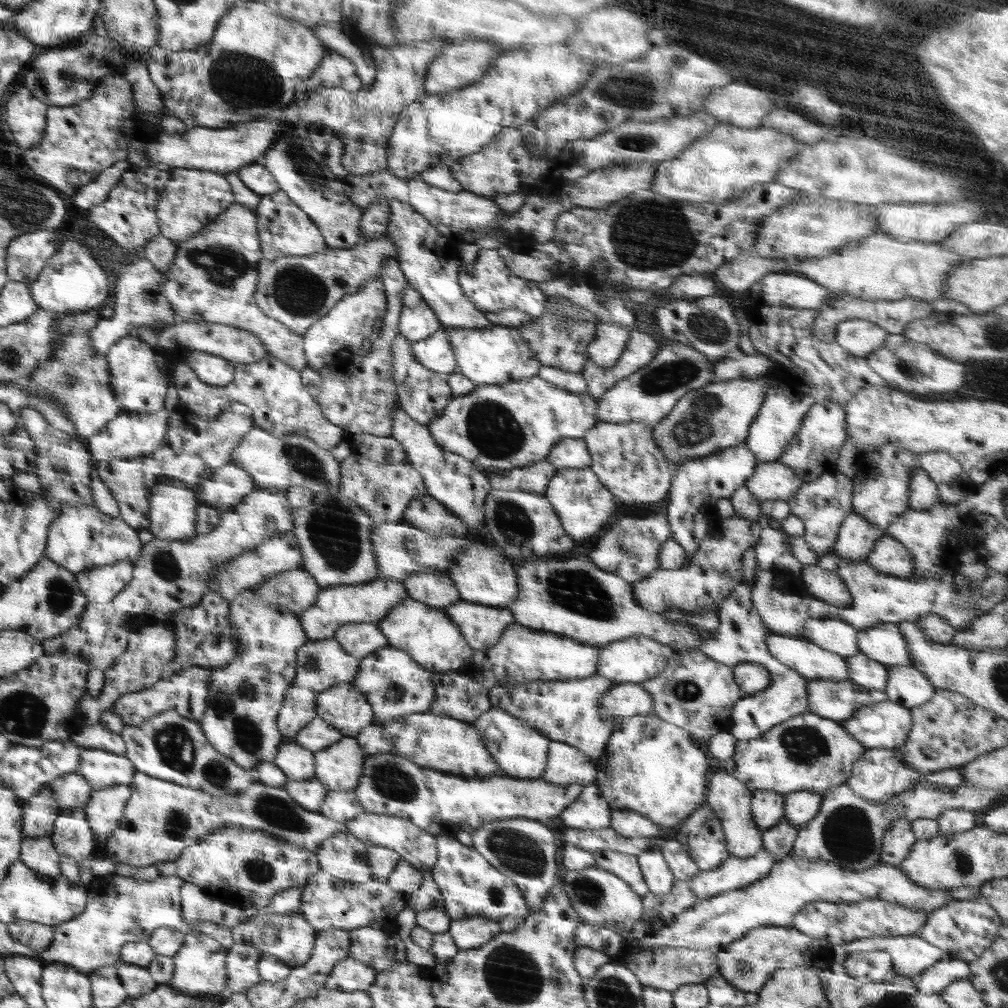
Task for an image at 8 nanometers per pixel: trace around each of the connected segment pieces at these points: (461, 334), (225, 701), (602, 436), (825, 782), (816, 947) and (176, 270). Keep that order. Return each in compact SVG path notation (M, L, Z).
M490 325L479 329L444 327L455 353L457 372L479 384L506 384L510 381L531 379L540 370L540 361L525 343L517 327Z
M255 587L239 592L230 602L230 621L235 632L239 635L239 654L232 662L224 667L210 667L210 681L207 684L207 707L198 722L203 727L207 740L221 753L231 757L241 769L245 771L256 770L260 762L273 762L279 752L282 735L276 724L278 711L286 702L288 690L292 681L298 675L299 648L308 641L299 615L280 609L278 604L267 604L255 596Z
M634 421L626 423L604 423L600 422L596 428L584 436L583 440L588 448L588 453L592 457L591 470L596 474L598 480L615 496L616 500L626 507L632 504L644 506L662 506L665 505L671 489L671 482L678 472L678 465L672 465L664 453L660 451L654 438L655 426L646 425Z
M806 710L758 738L739 740L734 754L723 761L722 766L752 792L772 790L786 795L796 791L810 791L823 795L829 788L846 782L856 759L866 749L838 721Z
M762 926L749 931L715 955L717 974L738 990L758 994L767 979L779 969L814 966L822 969L830 962L830 949L826 942L814 940L805 933L796 931L792 926Z
M234 202L198 235L175 245L177 251L174 262L171 268L163 273L161 288L171 301L175 314L182 316L183 322L204 320L247 329L248 332L262 337L268 356L276 357L300 371L307 367L303 336L269 317L254 304L252 296L258 294L256 278L259 278L254 264L259 264L264 256L259 237L258 216L253 210Z

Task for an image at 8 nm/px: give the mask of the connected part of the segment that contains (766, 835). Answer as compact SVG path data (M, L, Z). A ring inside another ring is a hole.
M782 817L775 827L767 828L762 833L763 848L766 849L774 860L782 860L791 851L799 828L794 823Z

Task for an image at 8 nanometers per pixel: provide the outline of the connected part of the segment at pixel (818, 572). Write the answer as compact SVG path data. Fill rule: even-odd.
M803 564L800 577L802 583L804 582L806 585L806 594L819 598L832 606L845 607L851 603L850 591L836 572L830 569L820 568L817 564Z

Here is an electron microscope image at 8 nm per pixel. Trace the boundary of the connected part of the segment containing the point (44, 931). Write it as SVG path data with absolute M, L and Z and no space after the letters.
M16 921L16 923L10 923L8 928L16 941L22 942L22 945L27 947L26 952L30 952L30 950L44 952L50 947L54 939L54 928L52 926L36 922Z

